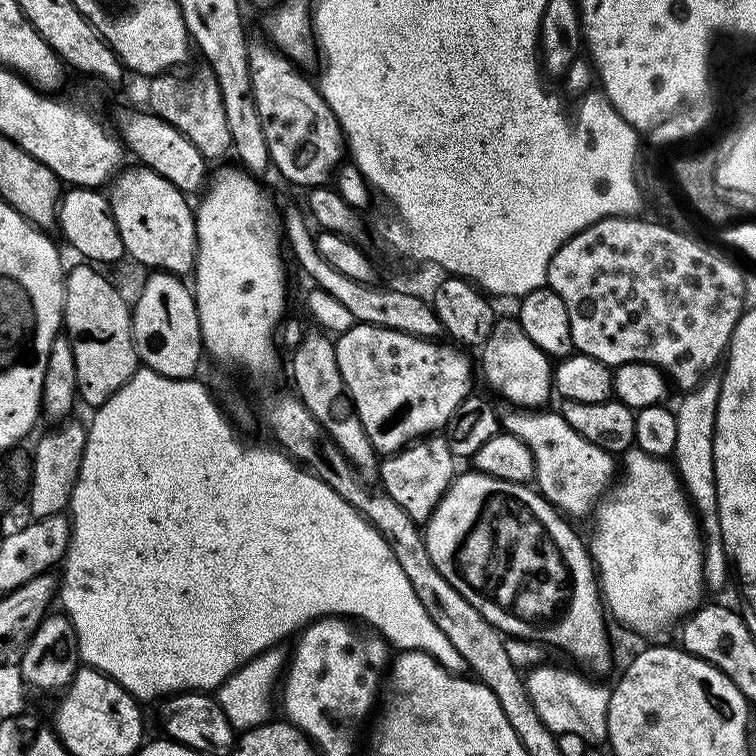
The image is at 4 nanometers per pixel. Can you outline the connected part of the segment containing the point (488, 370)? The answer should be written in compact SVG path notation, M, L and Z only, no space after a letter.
M497 319L494 330L486 338L483 347L479 349L480 364L484 367L484 376L488 384L500 396L505 396L509 405L521 410L536 410L548 400L548 395L554 392L553 361L534 342L526 330L522 330L519 319Z

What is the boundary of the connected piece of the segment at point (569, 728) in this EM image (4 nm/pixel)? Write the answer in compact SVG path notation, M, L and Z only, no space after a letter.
M546 665L533 667L525 679L528 695L543 724L556 736L562 733L577 733L585 743L596 742L605 745L608 739L611 687L600 684L604 682L593 682L579 671L576 673L558 666Z

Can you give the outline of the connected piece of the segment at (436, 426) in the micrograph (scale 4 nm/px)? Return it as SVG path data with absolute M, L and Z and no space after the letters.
M357 322L339 333L334 343L344 388L354 402L354 410L362 422L362 430L366 430L366 438L370 438L377 453L399 452L429 434L439 433L440 427L451 421L458 406L473 391L472 364L459 352L459 347L447 348L444 344L436 344L440 342L432 338Z

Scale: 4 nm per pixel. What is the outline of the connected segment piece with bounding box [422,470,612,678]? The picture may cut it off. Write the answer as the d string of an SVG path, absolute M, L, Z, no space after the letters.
M469 470L469 472L465 474L465 476L463 473L457 475L456 479L453 480L452 485L449 486L449 488L446 490L446 494L438 502L438 506L434 510L434 514L430 519L428 519L428 523L423 525L422 533L426 550L429 552L429 556L433 560L433 564L440 572L442 578L444 578L446 582L448 582L450 586L452 586L454 590L458 592L458 594L464 597L466 602L470 602L471 606L474 606L474 609L478 610L478 614L480 614L482 618L486 620L486 622L492 624L499 633L503 634L505 637L508 638L515 638L517 641L535 641L539 642L541 645L547 646L548 648L549 646L552 648L561 648L561 650L564 651L566 655L573 656L573 658L581 664L581 666L579 665L579 667L583 669L585 673L591 674L593 677L600 678L603 677L600 675L602 675L603 672L606 671L607 668L610 667L612 664L612 648L610 645L608 645L608 628L606 625L604 625L604 616L606 620L606 612L605 609L602 607L602 593L600 591L600 586L598 583L598 573L594 567L594 561L590 555L589 549L586 547L585 541L584 544L582 541L580 541L579 534L576 532L572 532L571 526L573 527L573 525L569 523L569 521L565 519L565 517L561 515L561 513L557 512L556 509L553 508L552 505L549 504L548 501L540 495L539 491L537 491L535 487L529 486L528 484L515 484L514 482L506 482L505 480L499 480L498 478L494 478L493 476L488 476L487 474L485 474L485 472Z

